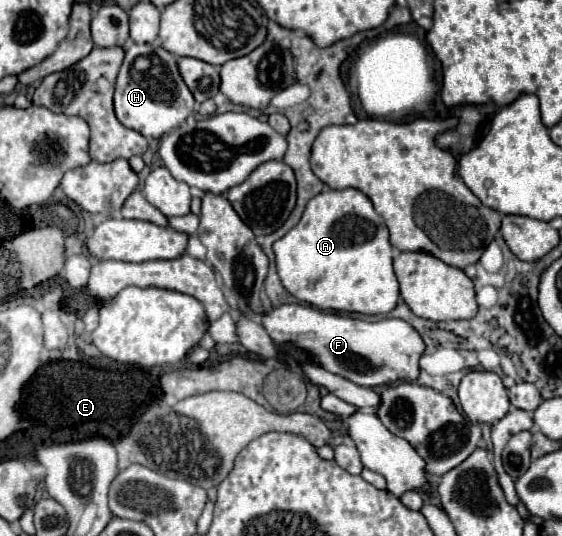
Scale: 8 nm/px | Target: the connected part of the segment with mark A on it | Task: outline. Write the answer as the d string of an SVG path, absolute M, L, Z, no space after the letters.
M345 188L345 190L323 190L319 196L311 198L305 206L305 212L301 216L301 220L297 222L295 228L291 228L283 238L279 238L275 244L273 244L273 252L275 252L275 264L277 264L277 274L281 278L281 284L287 288L287 292L291 296L295 296L297 300L301 302L307 302L319 310L325 310L325 312L357 312L357 314L387 314L391 312L397 302L399 302L399 282L393 274L393 266L391 266L391 260L393 260L393 246L389 244L389 232L387 232L387 226L383 224L381 216L375 212L371 200L357 188Z

